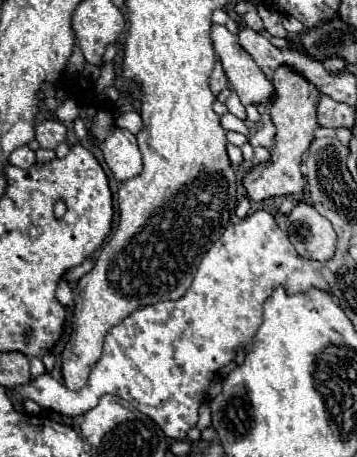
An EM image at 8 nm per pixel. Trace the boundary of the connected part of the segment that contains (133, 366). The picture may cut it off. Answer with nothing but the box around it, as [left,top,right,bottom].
[18,211,328,439]

